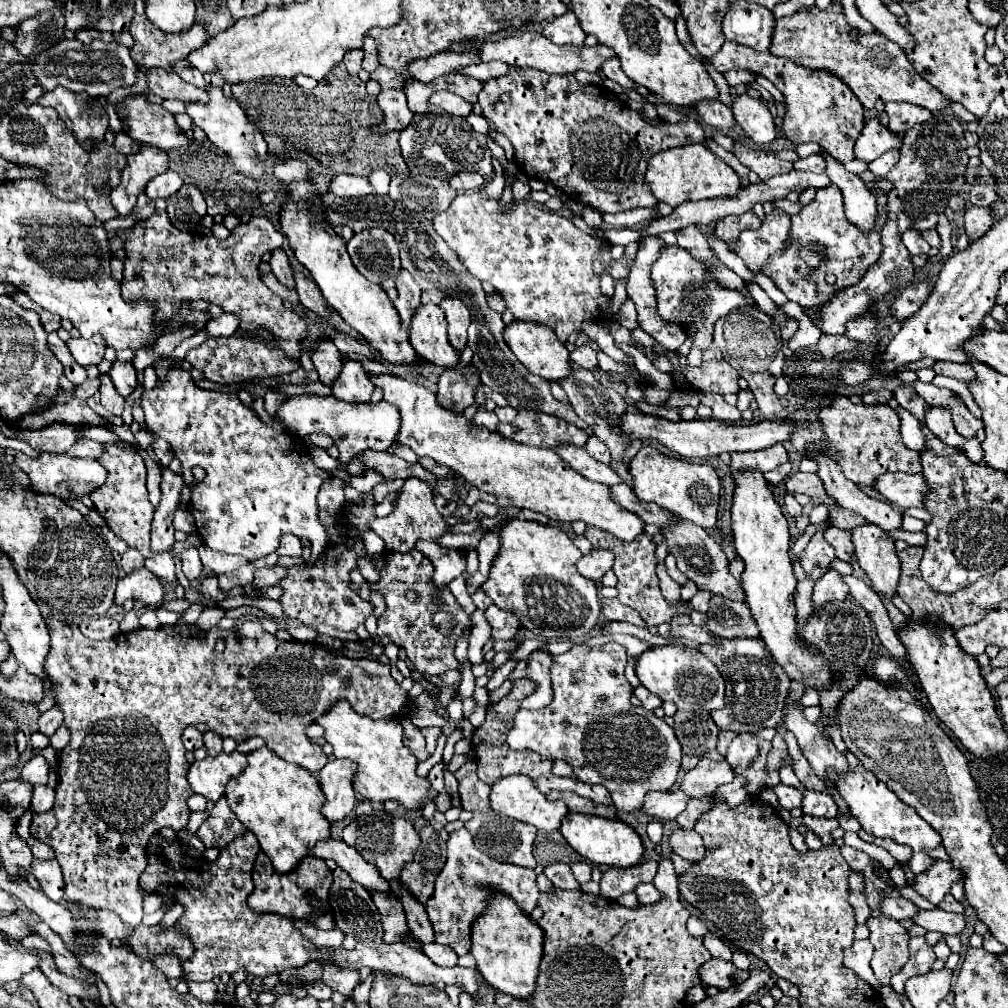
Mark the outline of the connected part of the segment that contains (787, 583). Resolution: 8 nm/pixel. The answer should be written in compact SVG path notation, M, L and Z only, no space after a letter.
M750 470L744 474L736 474L734 478L736 478L732 504L734 546L738 556L746 564L746 570L742 574L742 588L746 594L746 604L760 628L760 636L766 642L768 652L792 680L798 680L804 686L812 688L828 686L832 682L828 662L814 648L802 644L802 640L796 634L796 608L794 608L796 578L788 554L790 550L788 522L782 514L782 508L774 500L772 488L768 486L760 472Z

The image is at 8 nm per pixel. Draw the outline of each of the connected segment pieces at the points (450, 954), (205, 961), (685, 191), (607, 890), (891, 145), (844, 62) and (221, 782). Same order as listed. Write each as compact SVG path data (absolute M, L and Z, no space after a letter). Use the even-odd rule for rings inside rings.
M436 942L424 944L424 954L438 966L456 966L458 956L450 946L440 946Z
M252 832L236 836L214 862L184 854L184 846L168 842L154 834L150 838L148 866L140 876L140 886L150 894L168 894L184 904L184 914L178 920L178 930L190 936L196 952L192 960L180 960L184 978L192 982L210 982L222 974L246 970L248 976L280 974L286 968L300 968L314 960L314 944L304 940L290 918L278 914L256 914L248 908L246 898L252 884L252 868L260 852ZM162 848L162 858L156 850Z
M688 144L680 148L670 148L656 154L648 162L646 182L650 182L652 192L660 202L670 206L680 206L686 200L702 200L702 198L734 198L740 192L738 174L722 162L716 154L712 154L704 144Z
M646 860L630 870L622 870L622 868L610 868L608 872L602 874L600 880L600 894L604 898L616 900L618 896L632 892L638 884L642 882L652 882L658 870L658 862L656 860Z
M870 118L864 122L864 130L862 130L860 138L856 140L854 158L868 164L874 158L878 158L880 154L884 154L886 150L900 148L900 144L902 144L900 138L896 134L892 134L890 130L886 130L884 126L880 126L878 118Z
M830 4L828 10L820 12L814 8L802 8L794 16L786 16L776 20L774 26L774 38L770 52L776 56L784 56L794 60L800 66L808 68L824 68L834 72L838 78L842 78L852 92L858 96L864 108L874 108L878 100L882 102L910 102L916 106L922 106L930 112L948 110L950 102L944 94L940 94L936 88L932 88L908 62L900 46L896 42L884 38L882 34L874 32L870 36L860 36L858 42L852 42L848 32L852 26L844 22L842 6Z
M234 750L232 754L220 752L218 756L206 756L200 762L194 762L188 770L188 782L196 794L216 802L228 784L230 778L236 778L248 766L246 754Z

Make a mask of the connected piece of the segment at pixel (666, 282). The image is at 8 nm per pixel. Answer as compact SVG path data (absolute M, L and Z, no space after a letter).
M664 246L664 250L660 252L660 260L656 260L656 266L652 266L652 288L656 290L656 308L660 318L664 318L664 322L682 326L686 334L694 330L692 346L700 350L710 348L712 328L718 318L742 306L754 306L752 296L740 294L740 290L726 288L720 282L712 280L708 276L708 266L680 246Z

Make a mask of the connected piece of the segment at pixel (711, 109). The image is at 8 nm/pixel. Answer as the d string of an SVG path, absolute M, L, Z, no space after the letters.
M720 100L696 102L696 110L698 110L700 118L712 128L732 128L734 126L734 116L732 116L730 106L722 104Z

